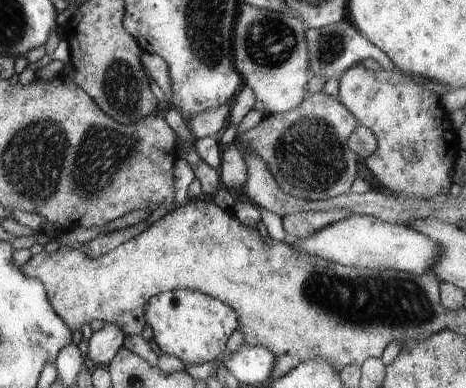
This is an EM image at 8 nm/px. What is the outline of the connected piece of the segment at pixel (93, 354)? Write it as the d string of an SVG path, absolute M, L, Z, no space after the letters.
M106 323L100 331L92 333L86 355L88 367L106 367L122 347L122 341L124 341L122 331L110 323Z

